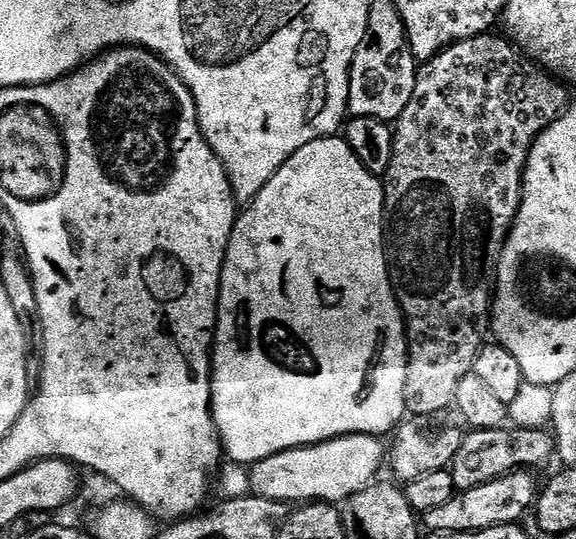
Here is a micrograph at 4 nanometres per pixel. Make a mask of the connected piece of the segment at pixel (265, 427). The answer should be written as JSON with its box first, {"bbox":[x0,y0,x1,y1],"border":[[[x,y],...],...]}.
{"bbox":[209,135,409,467],"border":[[[334,135],[331,137],[320,137],[307,147],[299,147],[299,151],[292,153],[285,162],[275,171],[275,175],[267,182],[263,188],[256,193],[252,201],[248,202],[249,209],[240,214],[237,218],[237,225],[233,228],[233,234],[229,240],[229,246],[225,248],[225,262],[221,265],[221,288],[217,291],[217,323],[213,340],[211,342],[211,380],[209,383],[210,399],[213,406],[213,422],[217,428],[217,435],[221,439],[221,447],[224,456],[230,462],[252,467],[257,461],[267,459],[276,453],[282,453],[288,449],[302,449],[305,445],[317,445],[320,441],[330,441],[336,437],[346,437],[362,433],[368,437],[381,437],[392,434],[401,425],[407,410],[403,399],[403,383],[407,379],[407,363],[409,362],[409,342],[405,339],[405,319],[401,316],[401,309],[397,305],[397,297],[393,293],[393,285],[389,282],[389,263],[385,256],[385,187],[382,178],[373,177],[355,159],[355,151],[345,142],[344,136]]]}

